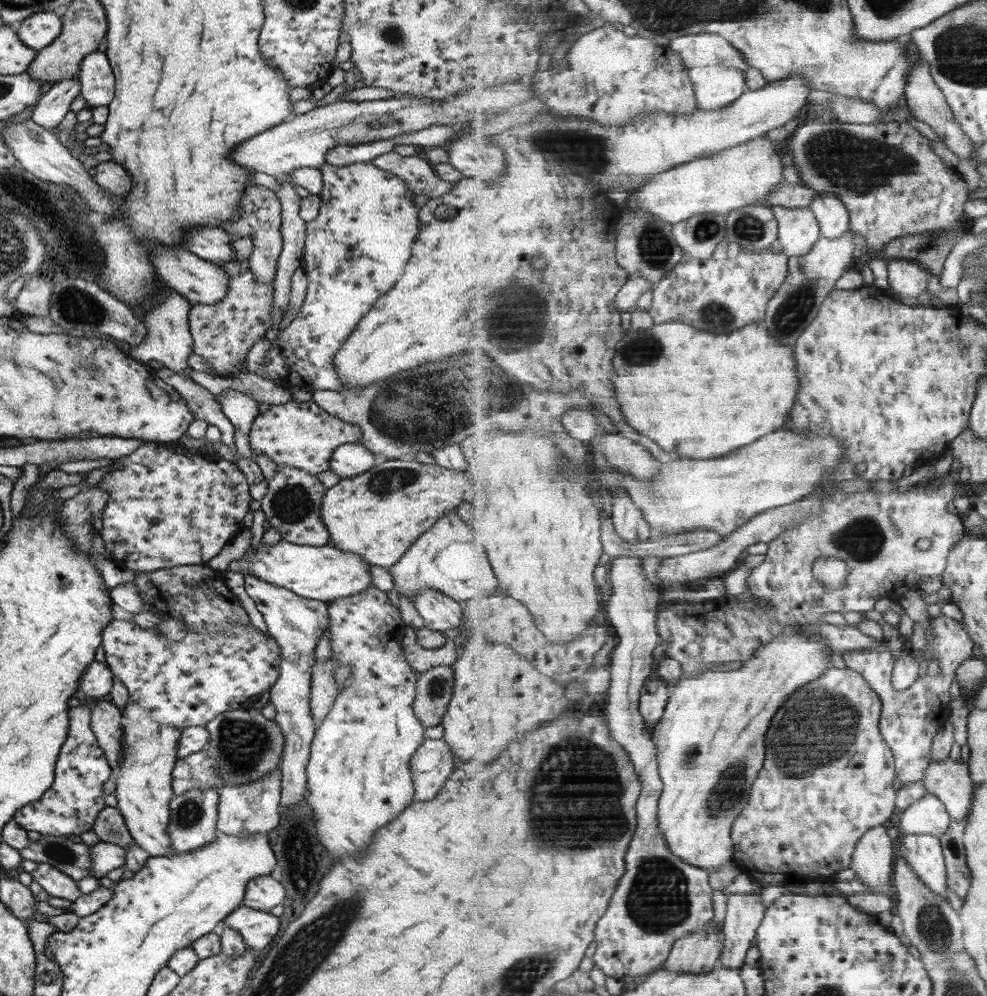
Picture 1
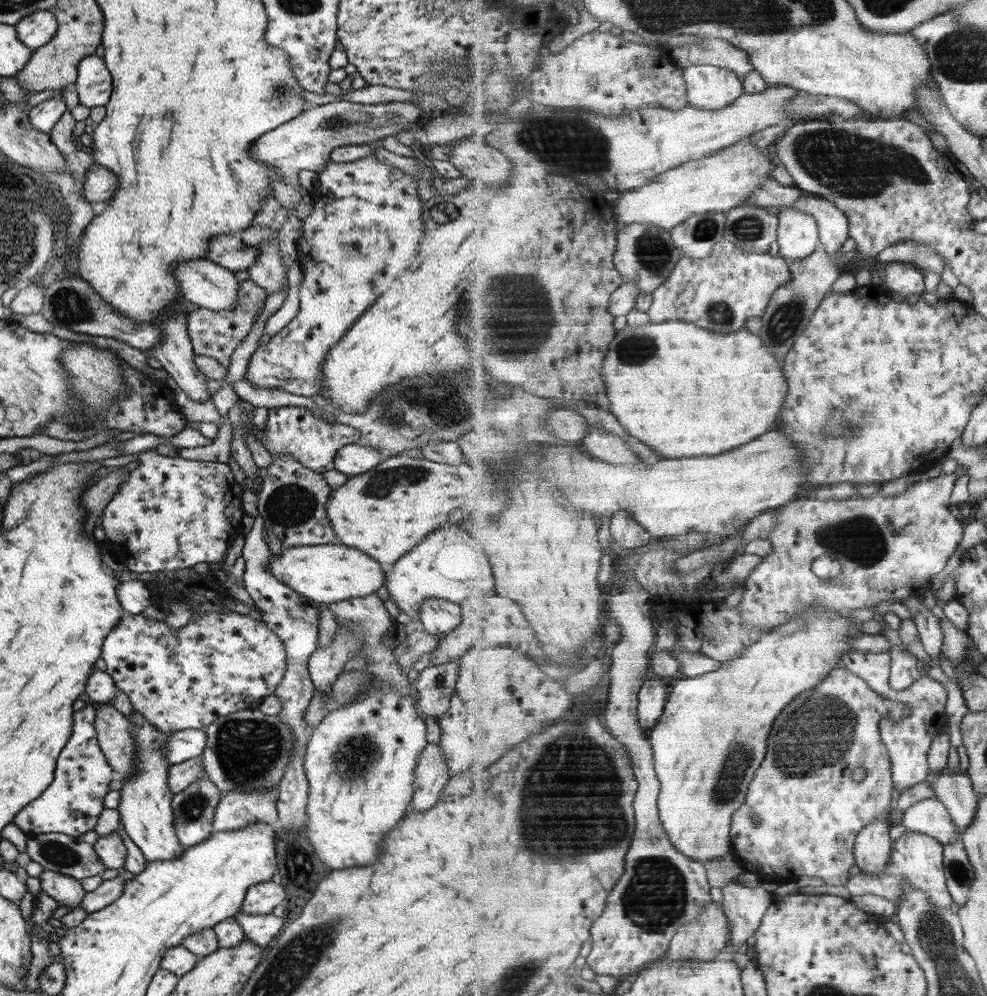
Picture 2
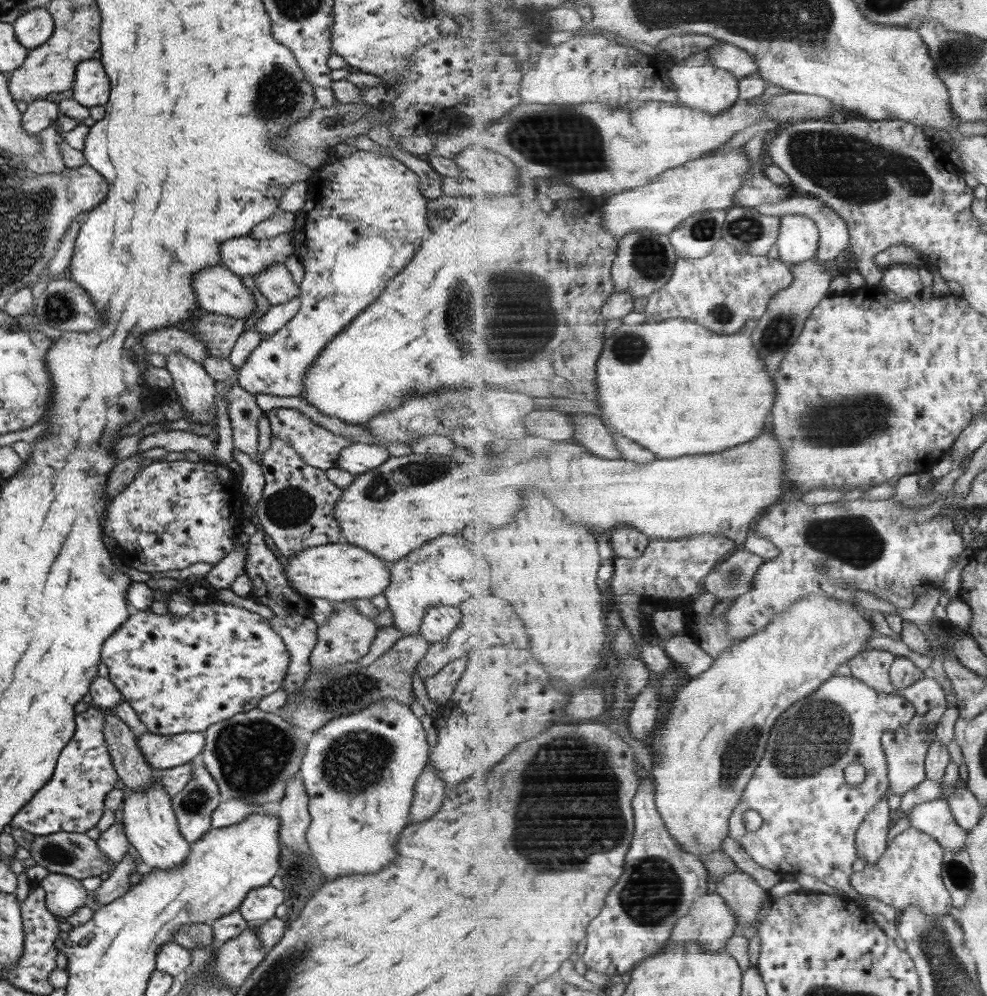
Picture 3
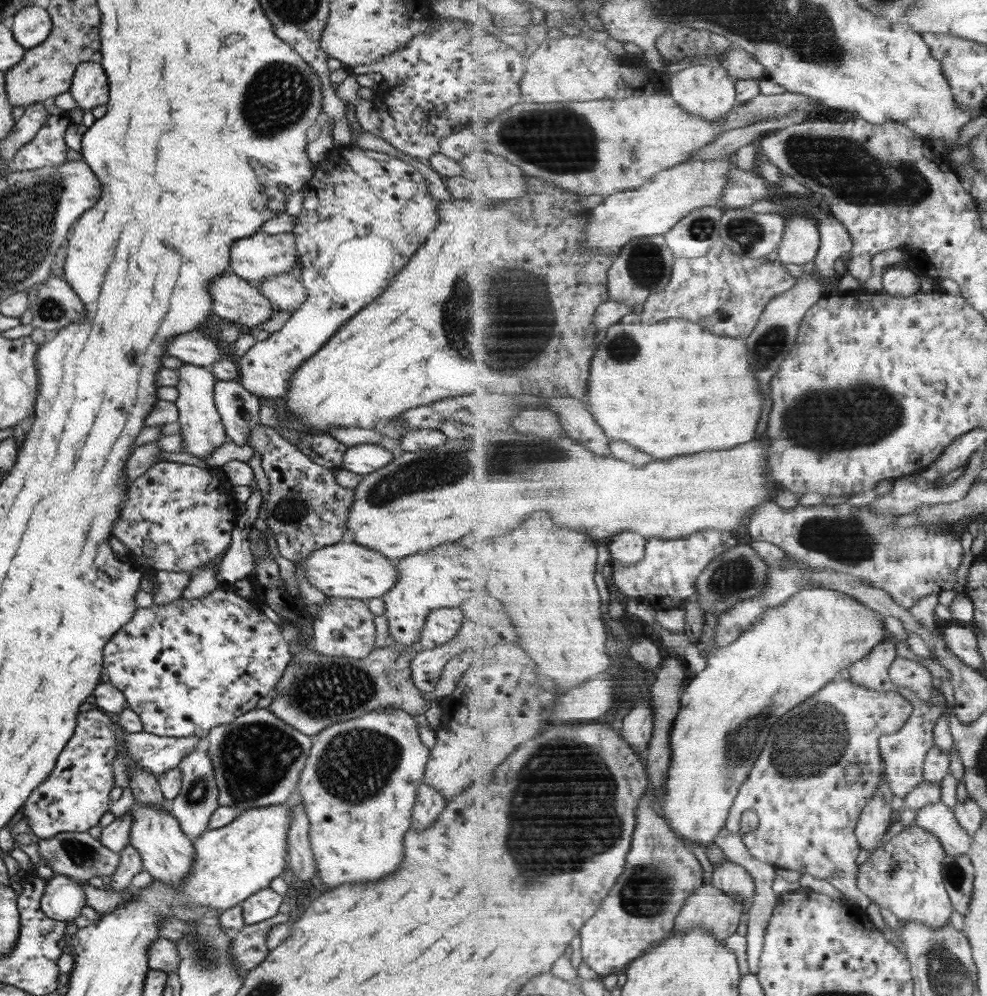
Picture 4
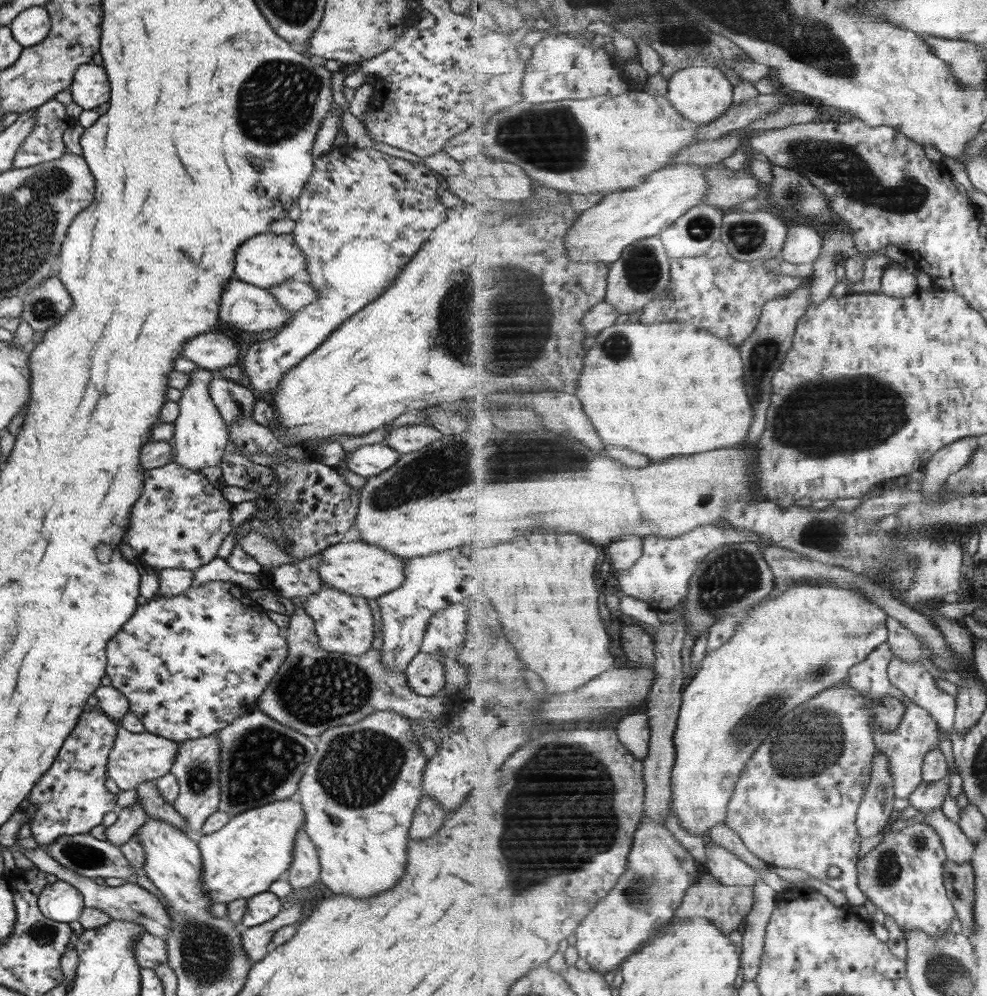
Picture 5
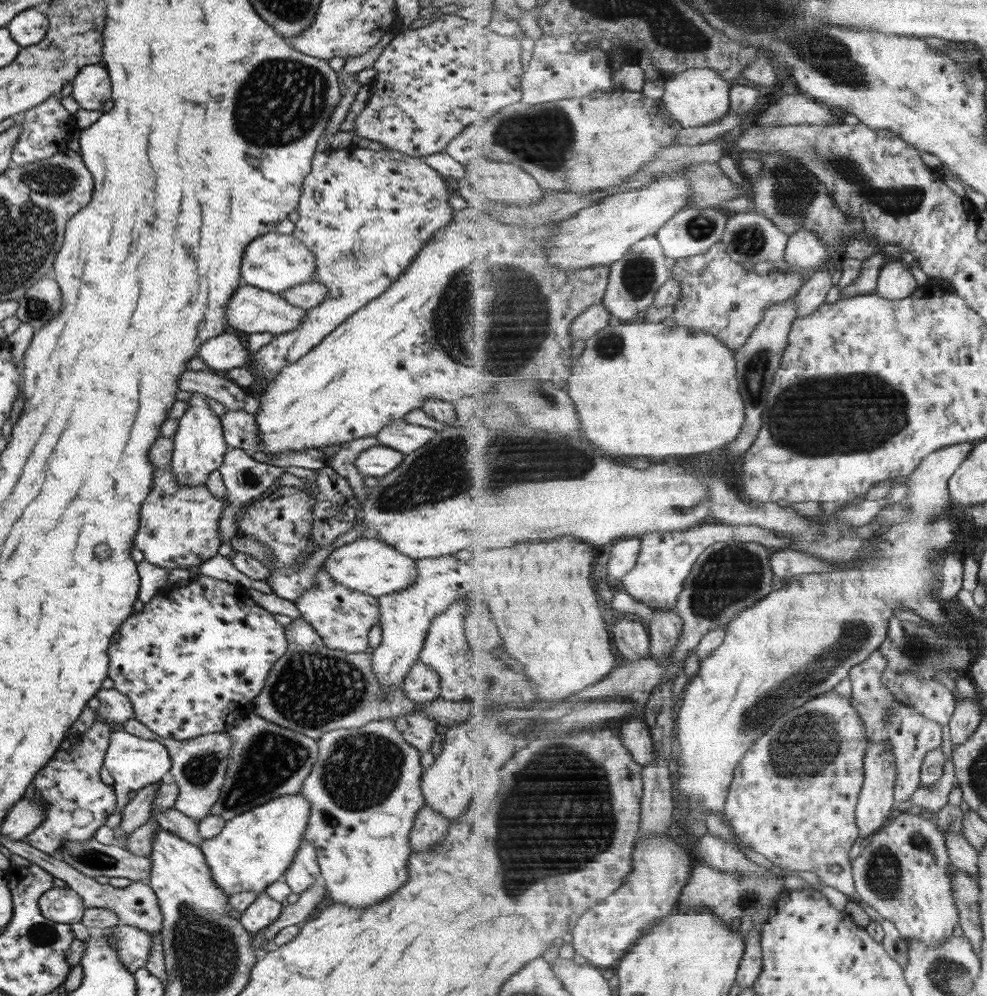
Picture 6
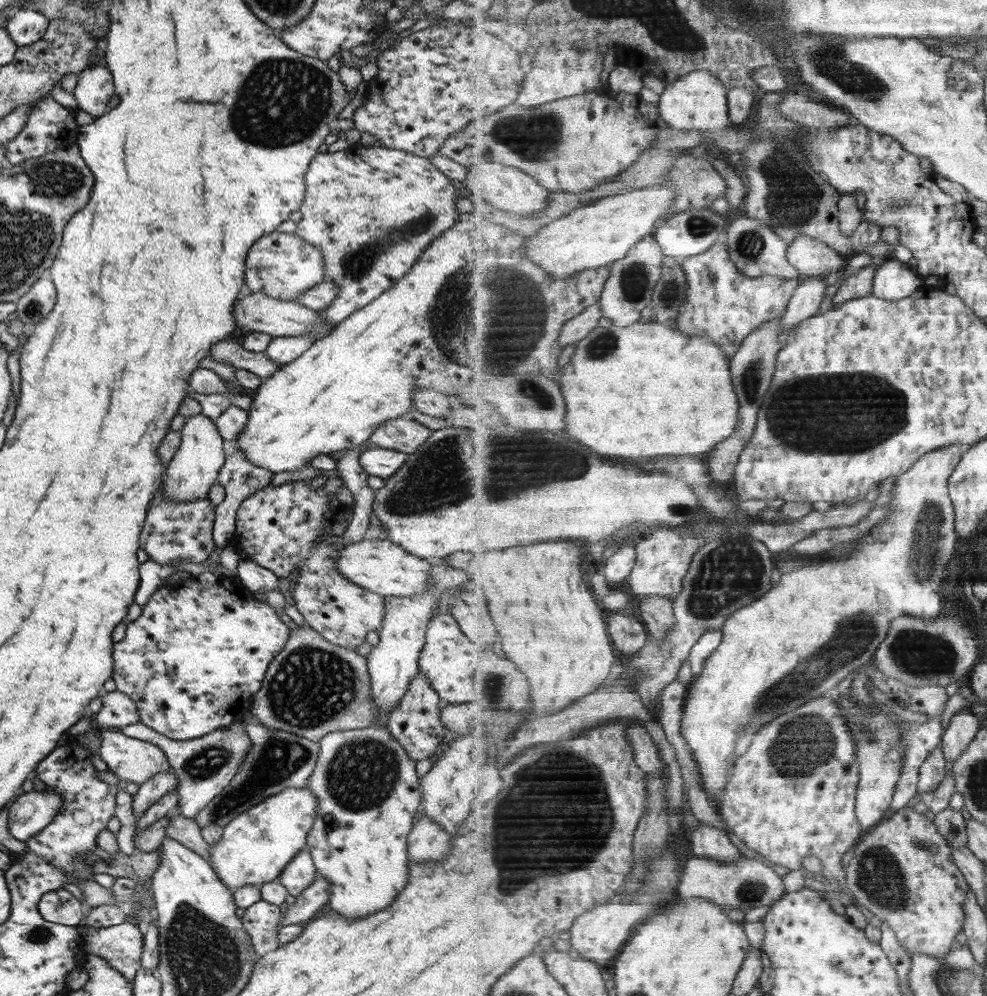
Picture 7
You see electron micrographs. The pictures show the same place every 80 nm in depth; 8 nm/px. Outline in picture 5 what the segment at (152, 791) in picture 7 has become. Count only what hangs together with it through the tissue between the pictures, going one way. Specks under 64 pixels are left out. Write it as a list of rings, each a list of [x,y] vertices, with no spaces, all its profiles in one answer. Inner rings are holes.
[[[138,799],[132,805],[117,811],[117,813],[116,821],[111,826],[106,827],[104,833],[106,841],[118,847],[134,836],[134,832],[147,818],[147,813],[142,809]]]

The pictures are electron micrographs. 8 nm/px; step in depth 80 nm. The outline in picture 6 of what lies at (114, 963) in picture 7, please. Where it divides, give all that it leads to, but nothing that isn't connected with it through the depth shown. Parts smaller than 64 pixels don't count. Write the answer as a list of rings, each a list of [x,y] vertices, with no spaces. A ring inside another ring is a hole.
[[[117,924],[113,926],[113,932],[104,935],[107,944],[115,948],[119,962],[129,970],[131,974],[145,967],[145,961],[151,951],[151,935],[135,926]]]

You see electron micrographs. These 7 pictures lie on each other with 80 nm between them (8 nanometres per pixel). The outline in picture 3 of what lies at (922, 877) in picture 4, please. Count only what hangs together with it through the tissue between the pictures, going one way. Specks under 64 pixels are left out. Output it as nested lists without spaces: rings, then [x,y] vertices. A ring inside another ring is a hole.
[[[910,826],[888,843],[881,860],[876,864],[867,863],[861,872],[853,873],[852,887],[862,896],[873,896],[899,912],[917,905],[926,915],[947,915],[954,902],[942,875],[945,851],[936,838]]]

